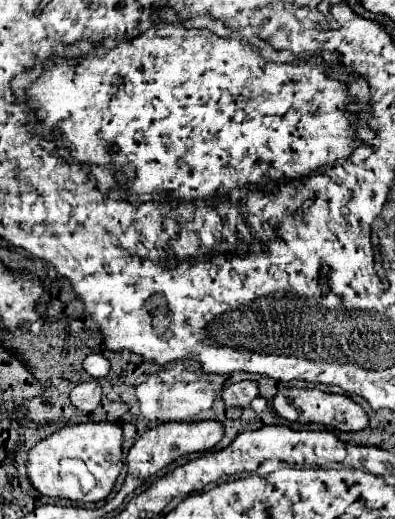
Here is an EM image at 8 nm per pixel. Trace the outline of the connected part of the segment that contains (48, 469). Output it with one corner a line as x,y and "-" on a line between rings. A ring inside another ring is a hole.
112,422
64,426
32,446
26,460
28,480
42,496
80,502
104,500
110,494
122,466
122,428

